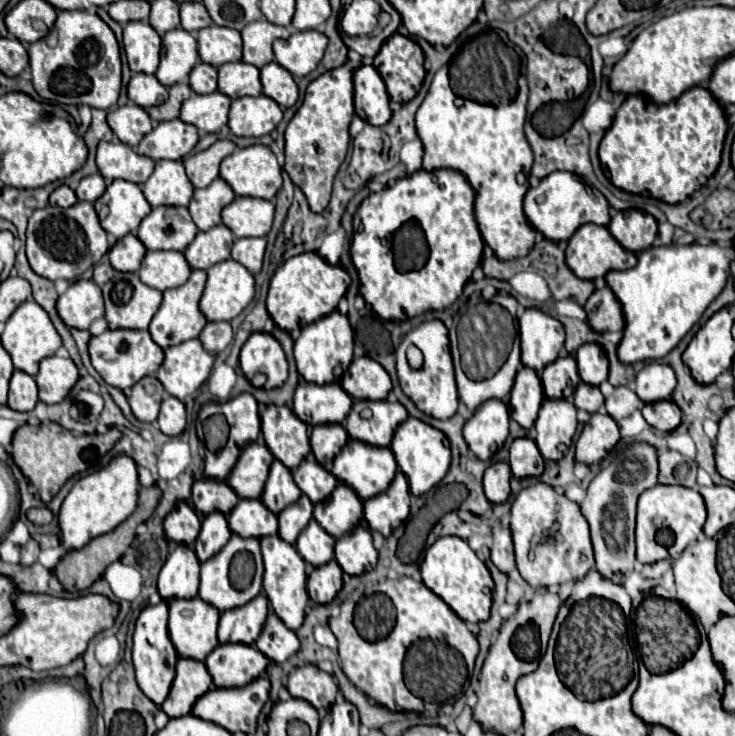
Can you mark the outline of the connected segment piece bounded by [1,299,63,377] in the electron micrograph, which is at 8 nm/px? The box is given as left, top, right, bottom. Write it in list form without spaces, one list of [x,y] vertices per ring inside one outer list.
[[[33,299],[31,301],[25,301],[23,305],[19,305],[15,309],[15,313],[9,317],[9,321],[5,325],[5,331],[1,335],[1,341],[3,341],[3,347],[11,355],[15,369],[21,369],[21,371],[29,373],[31,377],[35,377],[39,373],[41,359],[55,355],[55,351],[63,345],[57,329],[51,325],[49,313],[39,303],[35,303]]]

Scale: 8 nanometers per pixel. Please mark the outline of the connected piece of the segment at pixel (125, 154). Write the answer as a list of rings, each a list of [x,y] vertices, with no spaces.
[[[101,141],[97,155],[99,171],[107,183],[113,179],[125,179],[141,185],[153,173],[153,159],[135,153],[133,147],[121,141]]]

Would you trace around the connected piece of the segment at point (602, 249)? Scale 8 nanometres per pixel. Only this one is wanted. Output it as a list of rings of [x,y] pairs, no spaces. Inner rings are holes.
[[[585,223],[581,225],[575,235],[567,241],[567,249],[565,249],[565,261],[569,265],[569,269],[579,277],[579,279],[597,279],[597,277],[605,277],[609,271],[613,269],[631,269],[637,263],[637,255],[631,251],[625,251],[619,241],[615,241],[611,237],[611,233],[607,231],[607,227],[595,225],[595,223]]]

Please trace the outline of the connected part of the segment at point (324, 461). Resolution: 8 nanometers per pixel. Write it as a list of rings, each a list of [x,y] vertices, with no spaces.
[[[317,425],[311,433],[311,449],[319,465],[327,467],[331,465],[333,457],[343,449],[343,445],[349,441],[347,431],[343,425]]]

